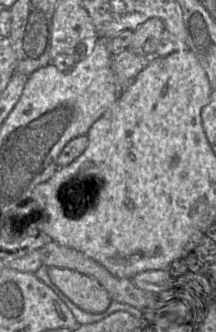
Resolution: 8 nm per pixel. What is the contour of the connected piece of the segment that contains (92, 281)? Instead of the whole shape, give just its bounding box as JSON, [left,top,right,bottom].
[48,267,112,312]

